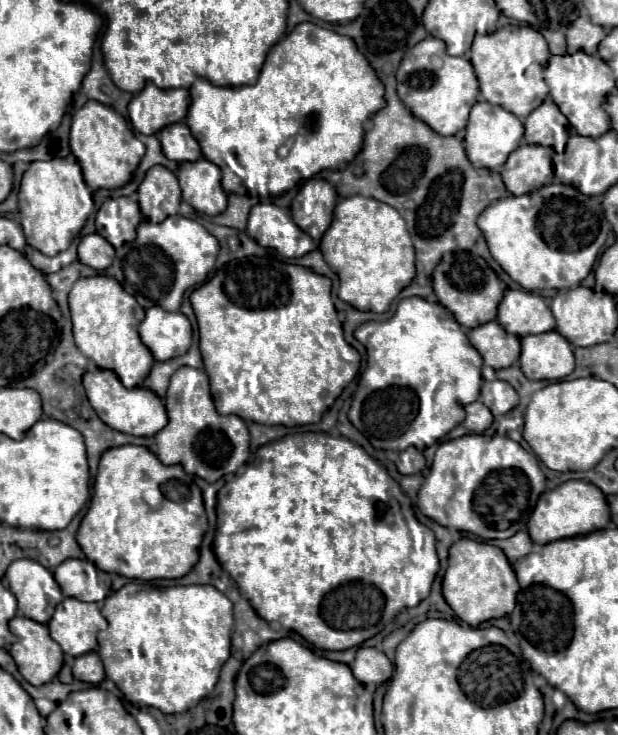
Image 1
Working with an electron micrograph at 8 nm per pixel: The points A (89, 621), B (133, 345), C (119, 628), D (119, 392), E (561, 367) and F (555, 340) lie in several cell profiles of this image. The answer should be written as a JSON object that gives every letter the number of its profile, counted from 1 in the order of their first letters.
{"A":1,"B":2,"C":3,"D":4,"E":5,"F":5}

